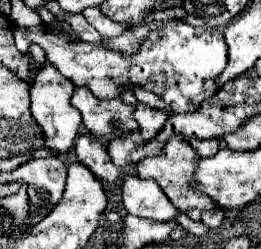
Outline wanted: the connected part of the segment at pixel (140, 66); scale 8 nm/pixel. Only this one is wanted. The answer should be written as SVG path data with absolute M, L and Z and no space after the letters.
M168 22L166 28L160 32L162 38L158 42L150 42L148 38L142 42L140 52L134 56L122 56L112 52L110 48L88 44L88 42L68 42L50 32L30 30L28 42L40 44L46 52L46 58L76 86L88 86L94 96L100 98L116 98L120 96L120 88L142 86L158 94L172 112L196 112L202 100L214 96L216 84L214 80L222 74L226 66L226 44L224 34L220 30L200 30L192 28L184 22Z

